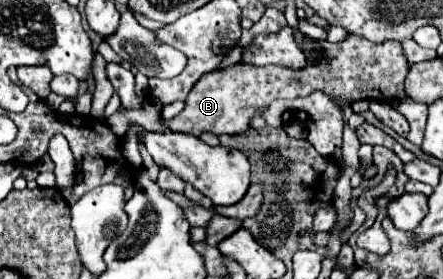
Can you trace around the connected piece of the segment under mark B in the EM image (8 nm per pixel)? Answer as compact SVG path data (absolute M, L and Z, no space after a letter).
M349 35L341 43L319 41L323 45L323 61L319 65L307 65L303 71L291 71L275 65L255 67L247 63L229 65L223 71L211 71L203 75L195 89L185 99L185 109L169 121L169 129L175 133L189 133L199 137L209 131L213 135L237 135L249 127L251 117L261 115L261 111L275 99L297 99L321 89L329 97L341 103L353 103L359 99L377 99L391 103L403 97L403 81L407 75L407 61L397 41L371 43L359 35Z

